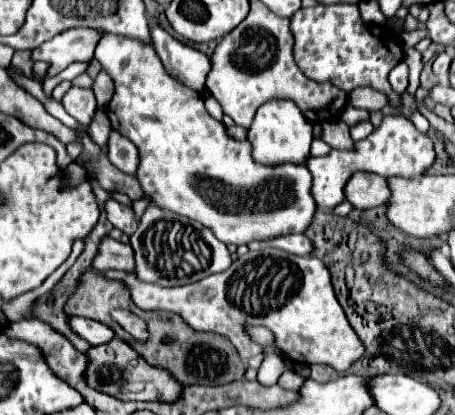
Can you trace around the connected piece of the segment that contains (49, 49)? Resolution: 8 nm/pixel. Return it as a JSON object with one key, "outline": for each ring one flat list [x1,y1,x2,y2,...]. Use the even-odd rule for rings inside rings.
{"outline":[[71,28,63,34,57,34,47,42,45,46,39,46,33,50,33,60,49,62,49,76,59,74,69,64,83,58,93,58,95,46,99,38,103,36,103,30,95,28]]}

